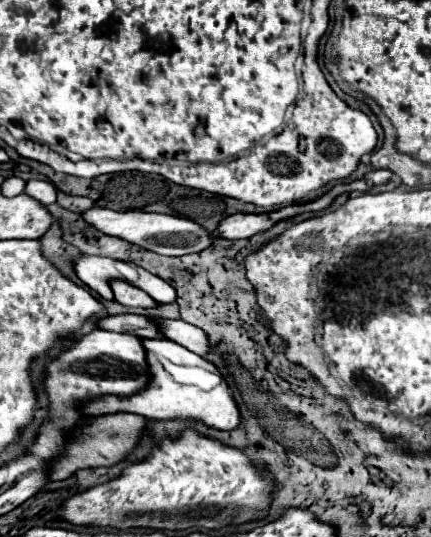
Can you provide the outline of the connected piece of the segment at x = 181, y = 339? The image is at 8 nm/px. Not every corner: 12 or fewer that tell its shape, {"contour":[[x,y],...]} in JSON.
{"contour":[[153,319],[167,339],[201,357],[211,353],[203,329],[177,321]]}

